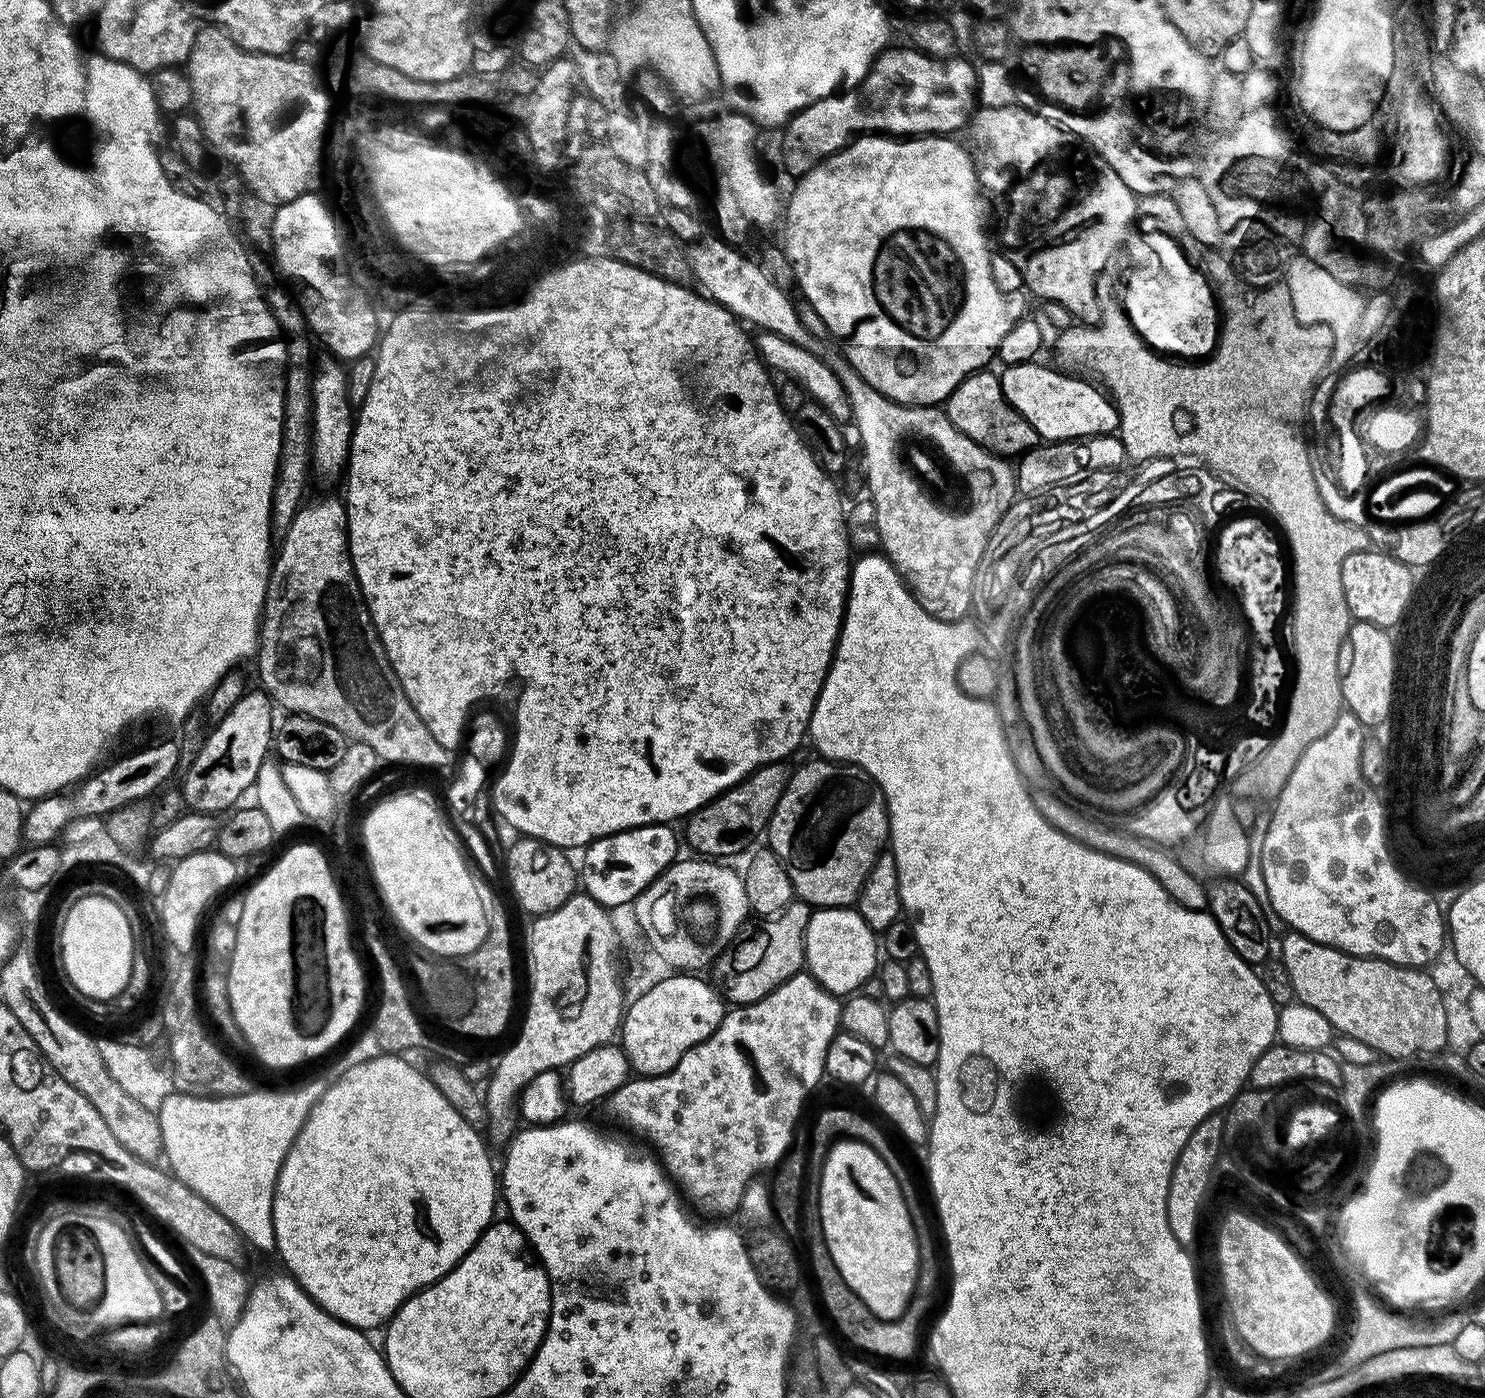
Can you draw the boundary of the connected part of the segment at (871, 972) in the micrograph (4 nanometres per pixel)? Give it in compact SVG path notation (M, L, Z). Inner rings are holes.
M851 907L817 908L808 919L804 939L807 971L837 998L859 993L864 983L877 975L876 948L878 952L877 933L872 932L860 913Z

